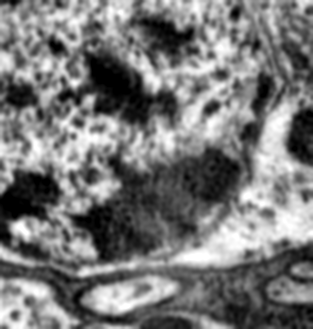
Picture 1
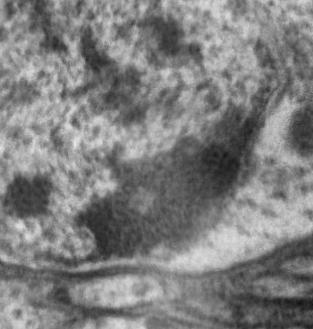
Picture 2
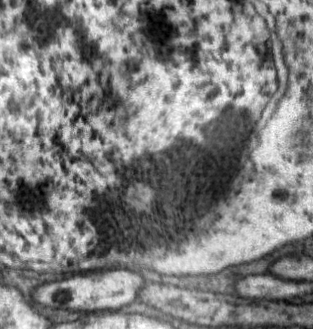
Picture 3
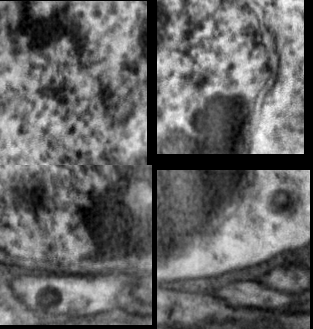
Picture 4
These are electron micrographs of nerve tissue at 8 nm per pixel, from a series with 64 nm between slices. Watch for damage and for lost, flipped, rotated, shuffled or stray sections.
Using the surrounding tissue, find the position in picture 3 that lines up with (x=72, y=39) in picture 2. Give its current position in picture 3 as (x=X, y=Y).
(x=64, y=31)

